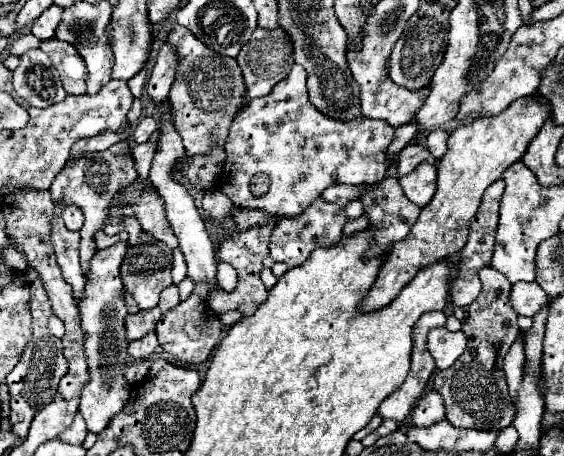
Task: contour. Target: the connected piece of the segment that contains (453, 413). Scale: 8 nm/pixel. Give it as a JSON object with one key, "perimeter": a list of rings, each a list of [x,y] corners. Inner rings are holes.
{"perimeter":[[[491,266],[479,270],[479,280],[483,288],[477,300],[467,308],[455,308],[455,316],[463,324],[461,330],[467,336],[467,350],[451,368],[435,374],[433,388],[443,396],[445,416],[453,426],[499,432],[511,426],[515,418],[515,404],[507,390],[503,358],[521,330],[517,326],[517,314],[509,302],[511,282]]]}

